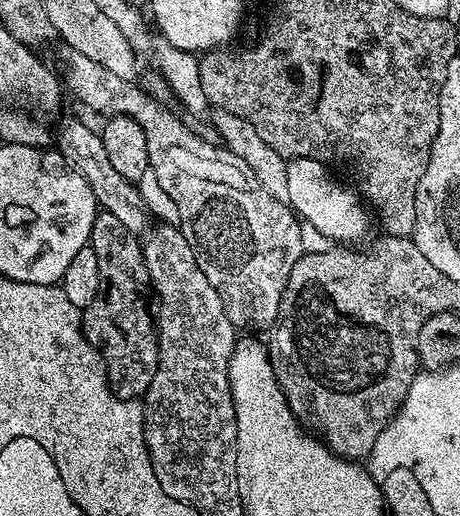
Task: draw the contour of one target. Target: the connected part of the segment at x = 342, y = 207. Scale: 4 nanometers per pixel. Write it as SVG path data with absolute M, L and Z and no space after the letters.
M293 158L288 161L287 168L288 175L285 176L288 188L287 205L304 223L316 226L324 239L332 238L335 241L332 243L335 244L355 244L367 230L368 211L360 195L350 185L342 186L337 179L331 178L332 171L317 160Z

